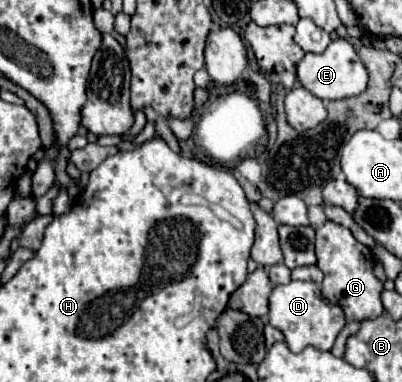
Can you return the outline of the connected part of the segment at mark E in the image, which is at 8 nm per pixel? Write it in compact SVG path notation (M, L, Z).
M336 39L328 45L324 53L304 55L304 59L298 63L298 79L304 89L308 89L310 93L314 93L324 101L330 101L330 99L356 97L358 93L364 93L368 85L368 71L360 61L356 49L346 39Z

